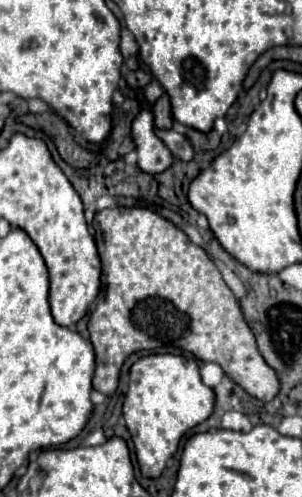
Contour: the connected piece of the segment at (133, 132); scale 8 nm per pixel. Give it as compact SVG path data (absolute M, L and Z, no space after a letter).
M140 111L138 117L132 121L132 129L130 129L130 137L136 145L136 153L138 153L138 167L144 173L156 175L166 171L174 157L168 151L168 147L154 135L154 119L150 111Z

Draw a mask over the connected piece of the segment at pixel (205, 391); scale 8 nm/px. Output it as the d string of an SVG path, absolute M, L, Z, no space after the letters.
M164 353L146 355L132 365L122 415L132 435L136 457L144 477L158 479L162 475L166 461L176 453L184 433L212 415L214 401L214 389L202 383L194 359Z

